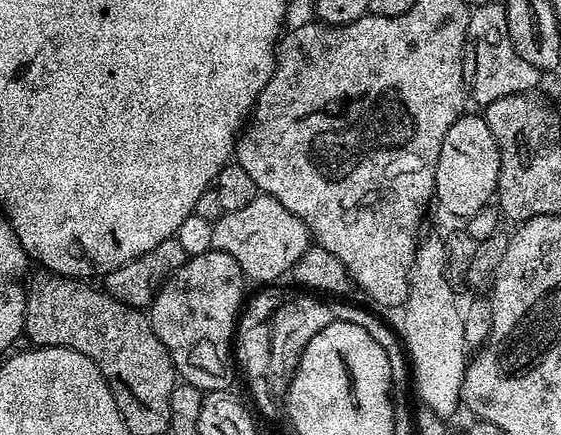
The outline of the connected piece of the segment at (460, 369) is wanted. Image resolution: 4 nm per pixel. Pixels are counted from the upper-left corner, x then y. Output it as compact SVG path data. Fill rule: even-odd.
M425 235L421 239L412 269L408 275L408 321L404 324L403 335L406 337L406 355L410 361L410 376L414 381L414 392L420 395L419 403L434 410L434 414L451 418L462 404L464 391L464 369L466 367L466 345L464 342L464 313L457 310L456 296L448 289L448 252L436 236Z

